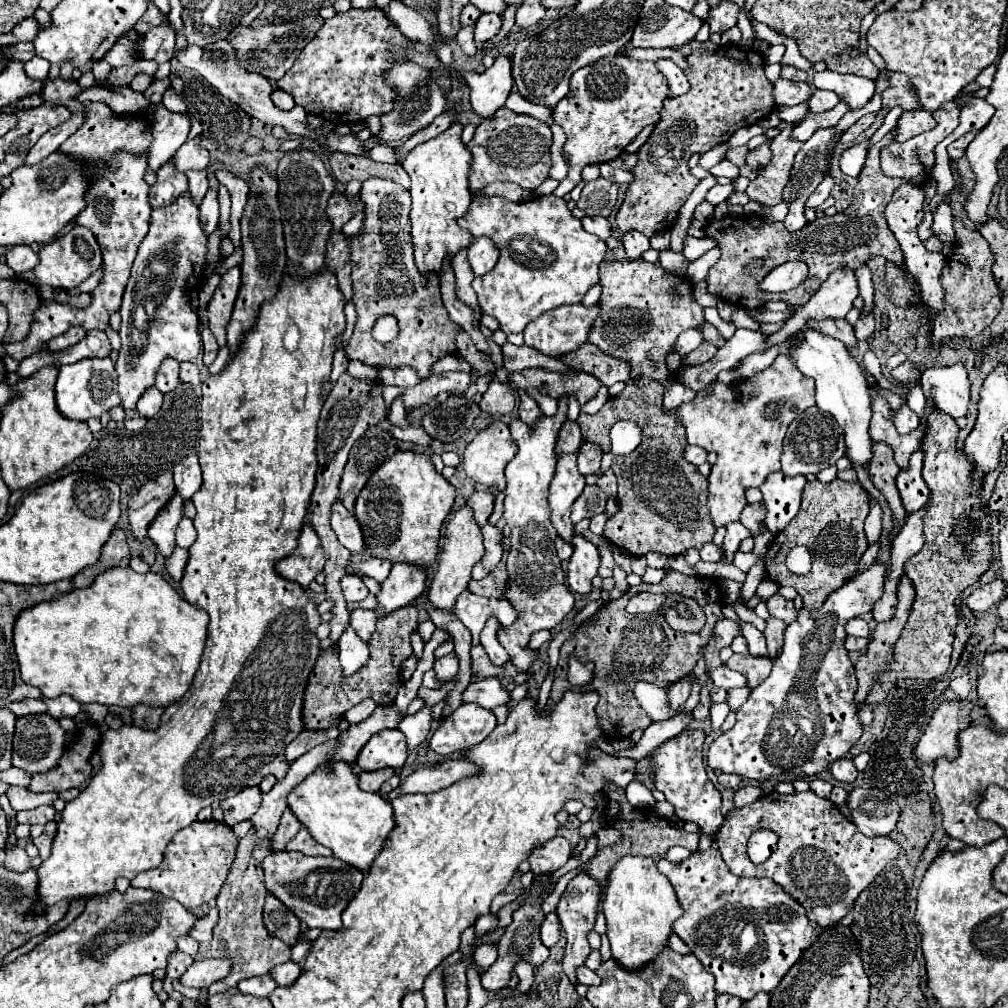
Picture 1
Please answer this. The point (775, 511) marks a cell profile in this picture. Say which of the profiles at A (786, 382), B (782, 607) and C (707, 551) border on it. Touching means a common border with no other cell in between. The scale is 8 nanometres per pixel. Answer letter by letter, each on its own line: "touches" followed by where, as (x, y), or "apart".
A: touches (767, 477)
B: apart
C: apart

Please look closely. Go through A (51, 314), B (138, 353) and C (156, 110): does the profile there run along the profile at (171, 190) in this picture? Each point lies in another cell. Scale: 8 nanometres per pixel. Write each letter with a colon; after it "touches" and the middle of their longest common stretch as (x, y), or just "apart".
A: touches (148, 198)
B: touches (170, 203)
C: touches (162, 165)

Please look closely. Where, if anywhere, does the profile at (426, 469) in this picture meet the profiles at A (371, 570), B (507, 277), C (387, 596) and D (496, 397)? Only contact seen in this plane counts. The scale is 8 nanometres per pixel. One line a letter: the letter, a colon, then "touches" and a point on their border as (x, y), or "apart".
A: touches (381, 558)
B: apart
C: touches (410, 563)
D: apart

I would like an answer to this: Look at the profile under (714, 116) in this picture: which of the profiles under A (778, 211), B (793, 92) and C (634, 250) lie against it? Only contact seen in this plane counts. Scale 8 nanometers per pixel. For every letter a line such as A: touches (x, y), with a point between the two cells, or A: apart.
A: apart
B: touches (773, 95)
C: touches (637, 230)

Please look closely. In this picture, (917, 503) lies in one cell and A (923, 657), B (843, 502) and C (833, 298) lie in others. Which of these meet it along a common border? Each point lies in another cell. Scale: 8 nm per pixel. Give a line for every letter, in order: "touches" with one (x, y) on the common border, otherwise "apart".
A: touches (924, 479)
B: apart
C: apart

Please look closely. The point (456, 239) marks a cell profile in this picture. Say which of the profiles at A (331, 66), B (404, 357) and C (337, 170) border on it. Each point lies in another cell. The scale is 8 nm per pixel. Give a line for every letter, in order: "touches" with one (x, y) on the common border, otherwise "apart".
A: apart
B: touches (411, 235)
C: touches (406, 173)

